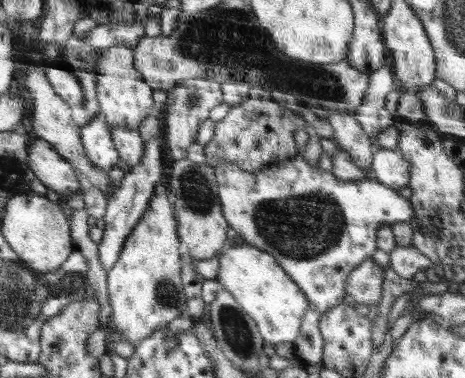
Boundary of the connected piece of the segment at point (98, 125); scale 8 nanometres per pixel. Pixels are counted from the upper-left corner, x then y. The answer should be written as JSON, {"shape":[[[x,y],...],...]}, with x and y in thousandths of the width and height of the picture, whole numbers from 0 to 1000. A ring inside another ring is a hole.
{"shape":[[[222,296],[206,299],[202,312],[176,344],[176,381],[187,421],[213,452],[234,458],[256,426],[254,394],[239,373],[239,344]]]}

